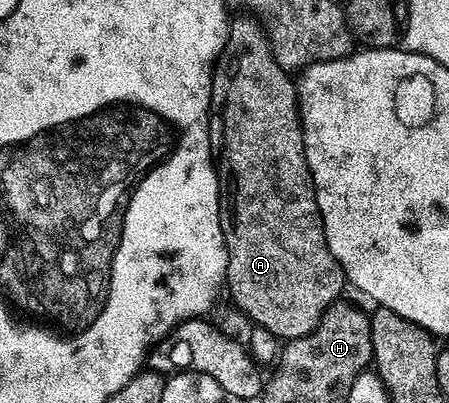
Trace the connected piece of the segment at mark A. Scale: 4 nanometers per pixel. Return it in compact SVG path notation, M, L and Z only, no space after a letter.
M234 16L230 18L230 34L226 37L226 48L220 55L221 61L226 61L226 99L222 102L222 159L216 162L218 180L224 191L224 206L228 211L228 218L234 221L233 230L226 235L226 280L225 289L230 290L234 302L251 318L250 322L255 326L263 326L274 334L278 340L289 340L308 336L320 324L324 312L334 302L343 297L342 289L347 289L346 273L340 268L336 256L328 248L328 240L324 236L322 227L322 211L318 195L314 192L314 181L308 168L306 149L302 139L302 120L298 112L298 92L293 77L274 59L274 53L270 47L270 40L258 19L253 16Z

